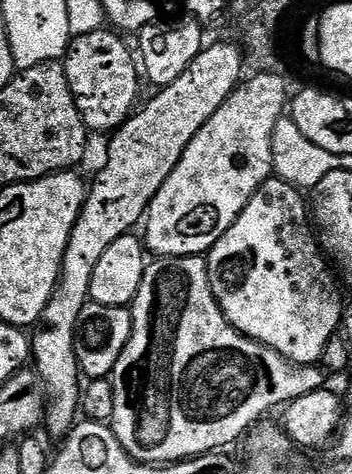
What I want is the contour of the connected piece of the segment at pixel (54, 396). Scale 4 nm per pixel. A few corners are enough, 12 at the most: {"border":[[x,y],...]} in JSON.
{"border":[[202,47],[108,137],[57,288],[31,329],[64,438],[91,274],[142,223],[183,150],[242,83],[243,52]]}

